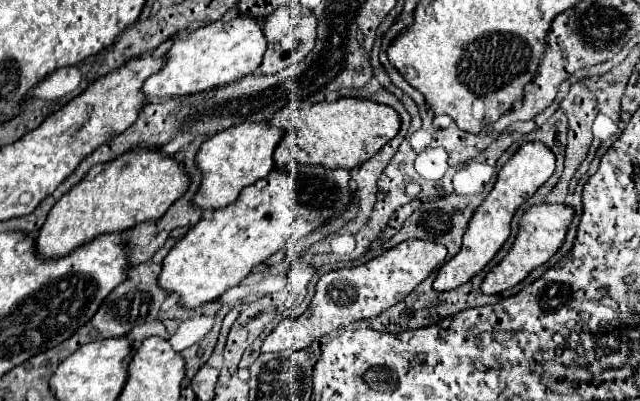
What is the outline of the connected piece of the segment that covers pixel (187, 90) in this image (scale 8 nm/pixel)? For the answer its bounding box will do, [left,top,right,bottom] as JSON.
[143,17,267,97]

